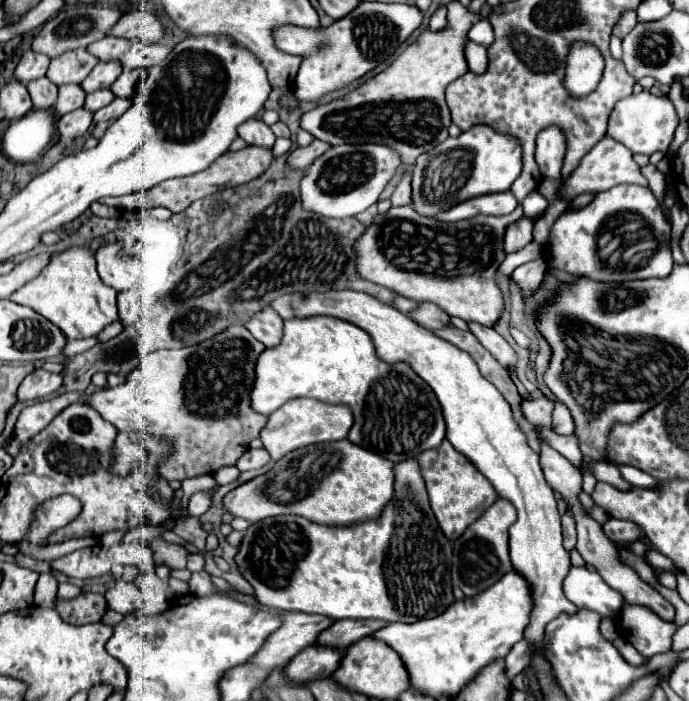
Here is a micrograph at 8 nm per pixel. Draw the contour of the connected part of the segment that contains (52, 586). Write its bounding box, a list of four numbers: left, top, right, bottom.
[35,571,57,607]

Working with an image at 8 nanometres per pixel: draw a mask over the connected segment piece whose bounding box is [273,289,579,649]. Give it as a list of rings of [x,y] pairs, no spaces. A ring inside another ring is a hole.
[[[351,289],[331,293],[287,293],[273,301],[273,309],[277,309],[283,319],[305,319],[315,315],[345,319],[371,335],[379,359],[385,363],[403,361],[411,365],[411,369],[433,389],[447,423],[449,443],[471,459],[477,469],[481,469],[499,497],[513,501],[517,509],[517,521],[509,527],[511,563],[513,569],[529,583],[533,597],[533,611],[525,629],[525,641],[529,641],[533,649],[541,649],[541,641],[545,641],[545,625],[553,621],[557,613],[579,611],[577,605],[563,593],[563,579],[571,569],[571,559],[563,547],[557,501],[553,489],[543,477],[539,455],[527,445],[523,431],[513,421],[511,409],[497,387],[479,373],[477,363],[469,357],[469,353],[443,341],[433,331],[423,329],[395,307],[377,301],[367,293]]]

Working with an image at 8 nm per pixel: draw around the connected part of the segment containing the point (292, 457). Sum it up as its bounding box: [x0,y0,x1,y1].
[223,439,395,527]

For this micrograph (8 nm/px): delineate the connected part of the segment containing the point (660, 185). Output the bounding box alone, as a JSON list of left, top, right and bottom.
[641,163,670,218]

